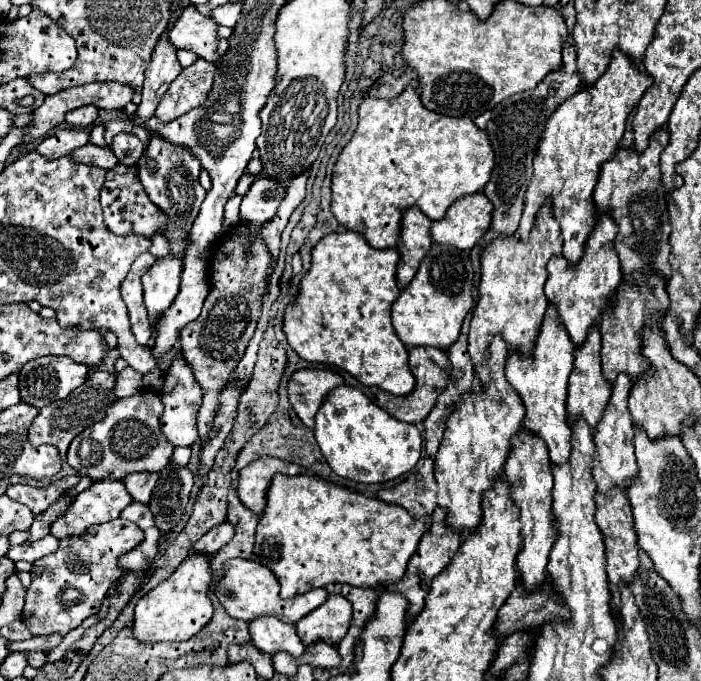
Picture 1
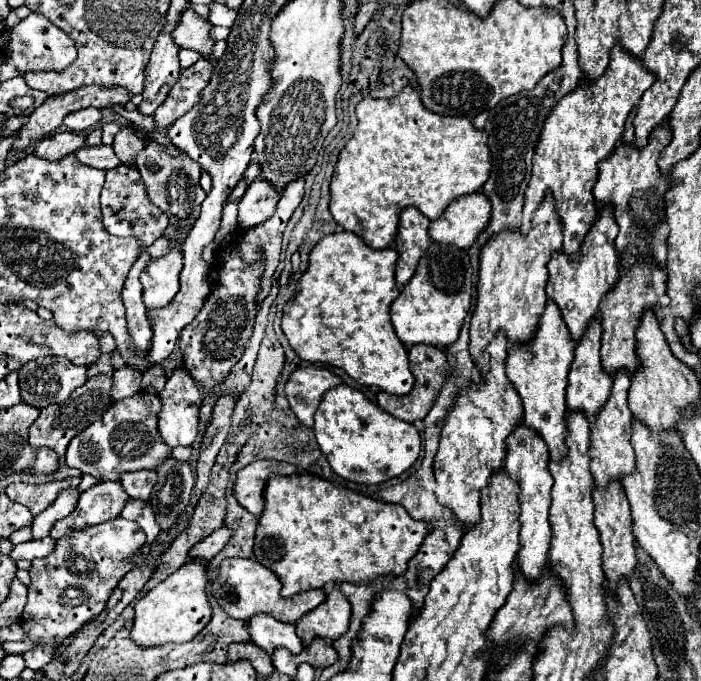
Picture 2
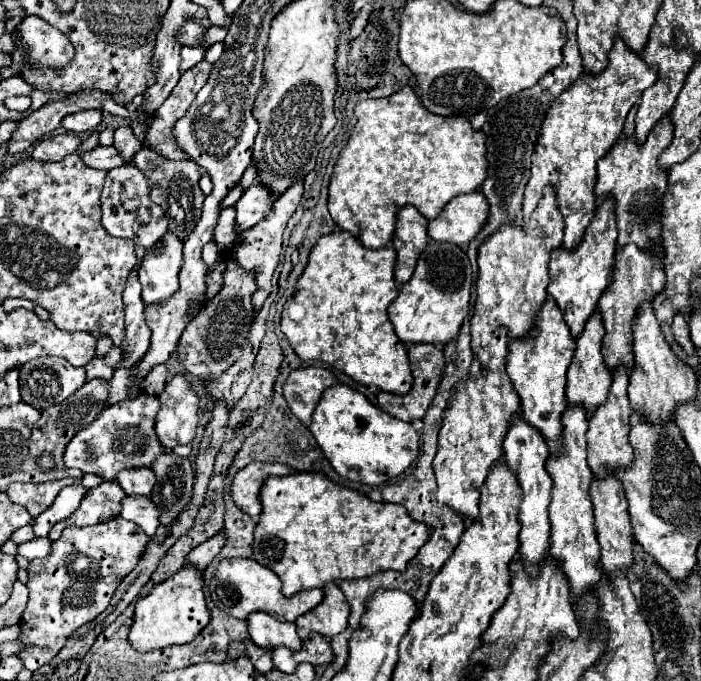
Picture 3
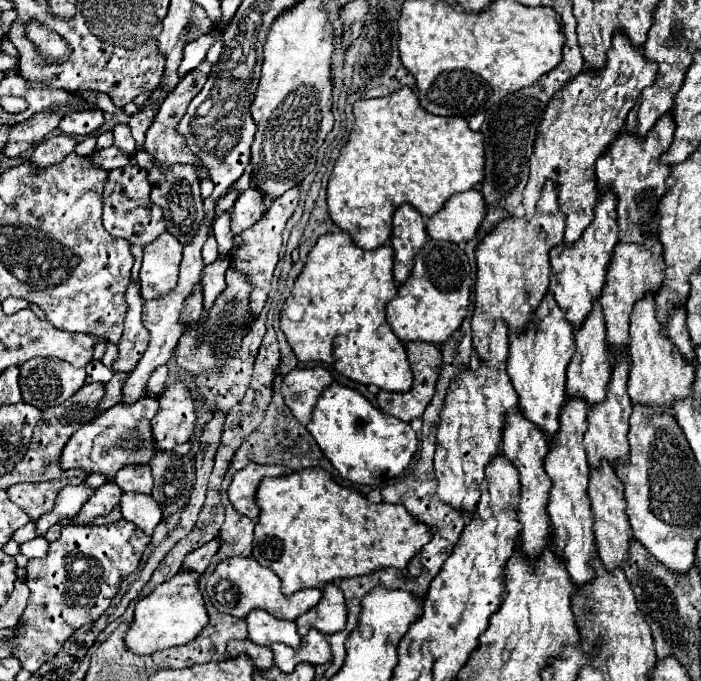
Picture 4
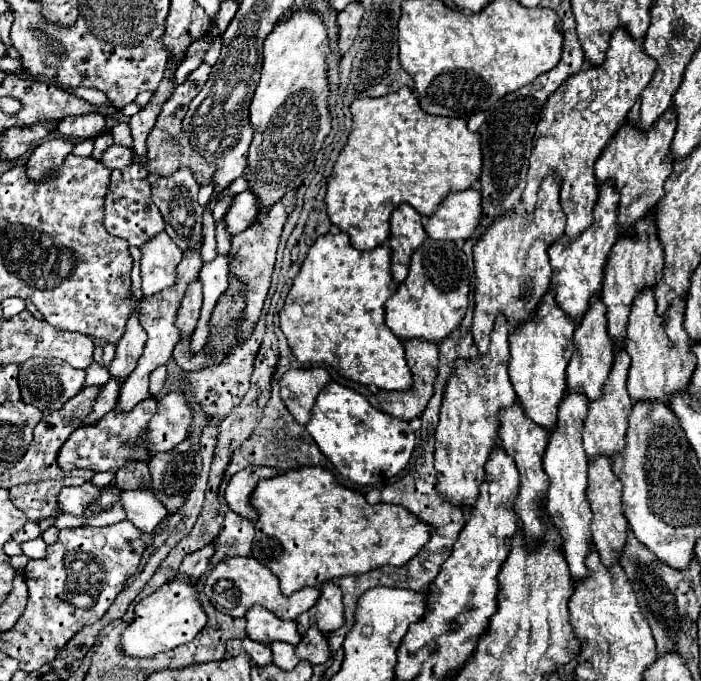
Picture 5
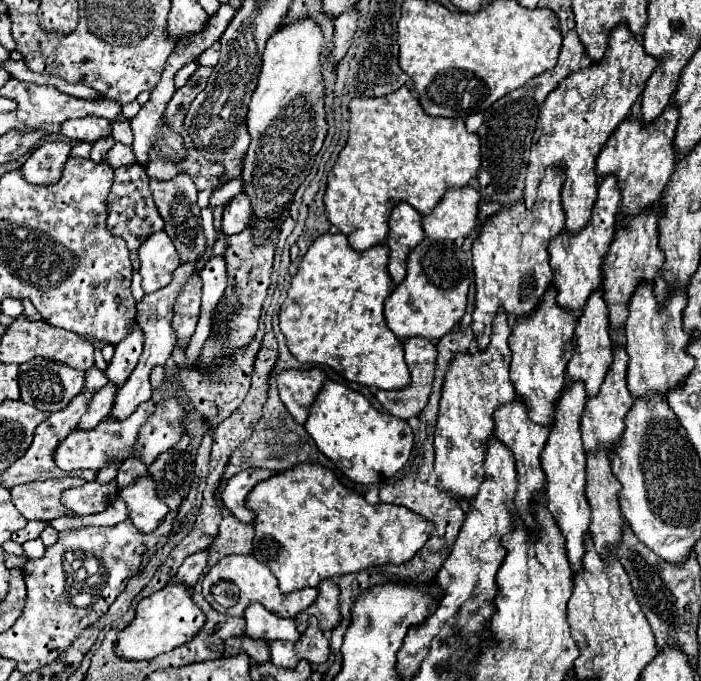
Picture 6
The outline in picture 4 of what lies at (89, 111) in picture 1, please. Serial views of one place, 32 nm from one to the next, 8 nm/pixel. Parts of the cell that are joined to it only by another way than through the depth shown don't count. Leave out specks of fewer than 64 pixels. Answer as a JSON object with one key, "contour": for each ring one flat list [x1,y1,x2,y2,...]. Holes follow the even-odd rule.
{"contour":[[84,110,84,112,72,112,64,116,60,122,60,130,72,136,78,136,78,134,86,136,96,132,102,124,104,124,104,118,100,110]]}

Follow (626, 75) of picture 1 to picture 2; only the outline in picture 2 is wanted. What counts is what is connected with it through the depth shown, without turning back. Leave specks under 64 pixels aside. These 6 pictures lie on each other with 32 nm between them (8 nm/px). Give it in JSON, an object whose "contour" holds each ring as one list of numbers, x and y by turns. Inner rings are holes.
{"contour":[[614,46,606,72,594,82,582,80,574,92,566,94,564,100,556,104,552,114,546,118,540,142,536,146,520,234,528,234,532,214,542,204,546,192,552,192,554,206,562,222,564,252,570,258,578,258,582,242,598,216,598,206,592,196,592,188,598,180,598,164,614,152,618,140,622,138,624,122,630,110,638,104,642,92,650,84,654,84,654,74,648,72,640,60,622,50,622,46]]}

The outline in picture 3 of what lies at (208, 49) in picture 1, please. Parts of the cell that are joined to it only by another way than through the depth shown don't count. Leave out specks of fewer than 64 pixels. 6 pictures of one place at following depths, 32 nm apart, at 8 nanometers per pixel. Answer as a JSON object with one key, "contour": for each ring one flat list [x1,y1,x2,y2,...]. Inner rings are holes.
{"contour":[[188,16,184,20,184,24,182,24,182,28,178,30,176,40,182,46,202,46,202,40,206,38,206,32,208,32,208,28,202,26,202,22,198,22,196,18]]}

